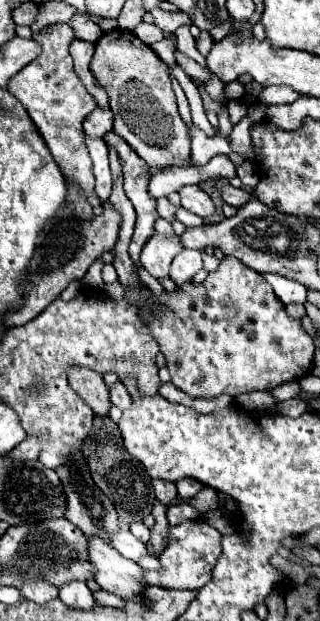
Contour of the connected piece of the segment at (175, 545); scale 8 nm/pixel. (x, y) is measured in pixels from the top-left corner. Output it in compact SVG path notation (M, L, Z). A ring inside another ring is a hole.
M186 520L178 526L170 526L166 536L166 548L158 556L160 568L146 570L144 584L146 586L160 586L168 590L198 590L206 582L212 580L212 570L222 554L222 534L206 524L204 520Z

